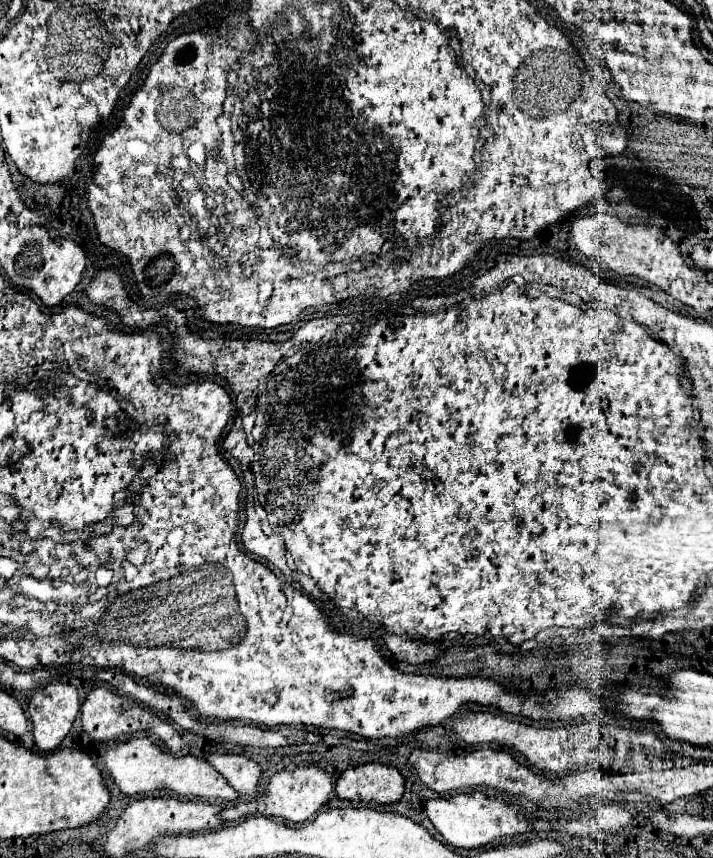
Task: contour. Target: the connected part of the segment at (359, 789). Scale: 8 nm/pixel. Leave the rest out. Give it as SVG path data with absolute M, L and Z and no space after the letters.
M365 763L345 769L335 785L335 791L339 799L393 805L403 797L403 785L405 779L395 767Z

